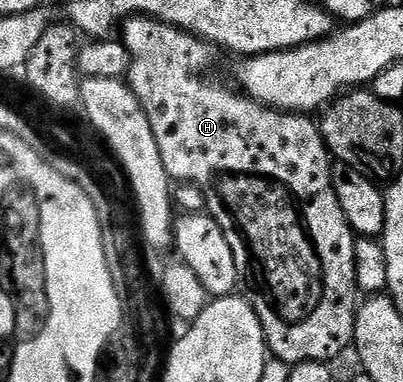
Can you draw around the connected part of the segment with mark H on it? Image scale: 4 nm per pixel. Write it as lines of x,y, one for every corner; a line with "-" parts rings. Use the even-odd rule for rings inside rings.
137,16
129,18
123,23
122,31
124,30
124,36
122,36
123,46
130,56
130,64
128,65
128,73
126,75
126,83
129,89
132,90
134,96
139,100
141,108
144,110
146,116
149,118
150,128
153,129
154,140
157,141
158,151
161,152
162,164
165,165
165,170
168,173
170,179
175,180
177,183
192,183
201,190
204,194
204,206
207,213
212,215
213,220
218,224
218,228
222,228
222,232
226,236
226,244
230,244
230,252
234,252
234,264
238,268
238,283
241,287
248,286
246,291
246,297
249,304
254,308
254,312
258,316
258,320
262,324
264,329
264,341
268,343
268,349
271,357
280,358
284,362
289,364
295,364
298,362
327,362
331,363
332,358
336,358
344,349
353,345
356,336
356,311
358,309
358,291
356,288
356,269
354,268
354,248
356,247
357,235
352,233
350,224
346,220
346,216
342,212
342,208
338,204
338,196
334,192
334,184
332,183
332,167
334,165
334,159
329,151
328,145
324,143
324,135
320,133
320,127
315,121
311,122
311,117
305,116
300,112
285,112
283,110
273,110
270,106
264,106
260,102
256,102
253,98
249,98
247,94
243,92
237,92
235,89
227,90
224,86
219,86
216,82
203,82
200,77
207,72
212,66
212,53
214,53
214,47
212,43
204,41
202,38
197,38
195,34
188,34
184,30
180,30
176,26
171,26
165,22
158,21
157,18
145,18
143,16

